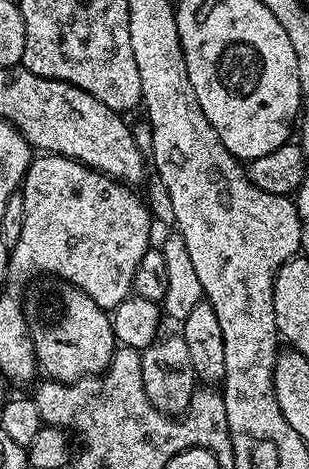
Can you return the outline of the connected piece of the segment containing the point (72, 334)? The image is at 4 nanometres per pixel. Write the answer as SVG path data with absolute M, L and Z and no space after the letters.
M40 275L26 286L23 297L23 314L31 342L35 347L35 359L40 370L43 369L52 381L80 381L86 377L97 377L111 365L117 348L115 332L111 326L108 310L97 307L85 291L60 277Z

